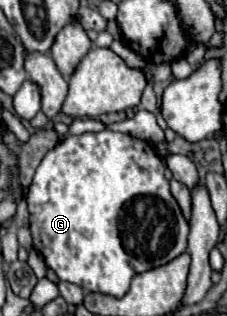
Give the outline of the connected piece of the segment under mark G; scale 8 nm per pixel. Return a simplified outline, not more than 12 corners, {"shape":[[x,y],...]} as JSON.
{"shape":[[66,135],[28,189],[34,249],[112,297],[188,247],[156,147]]}

